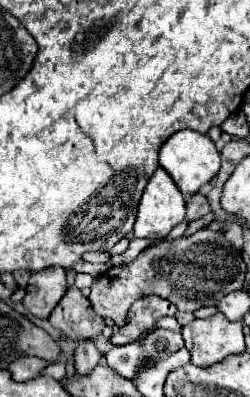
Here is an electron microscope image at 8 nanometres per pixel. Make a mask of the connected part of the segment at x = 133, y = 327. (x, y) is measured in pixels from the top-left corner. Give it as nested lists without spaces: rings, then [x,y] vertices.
[[[157,296],[139,298],[129,308],[129,318],[125,322],[125,328],[119,328],[119,332],[113,334],[109,338],[109,342],[115,344],[115,346],[135,342],[145,330],[149,330],[153,326],[153,322],[157,318],[173,316],[175,312],[177,312],[177,308],[169,300],[163,300],[163,298],[157,298]]]

